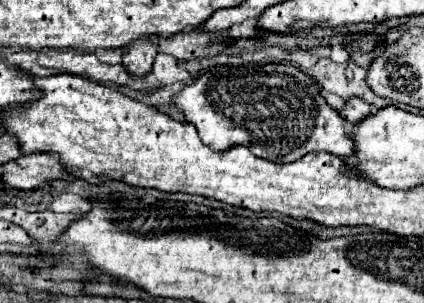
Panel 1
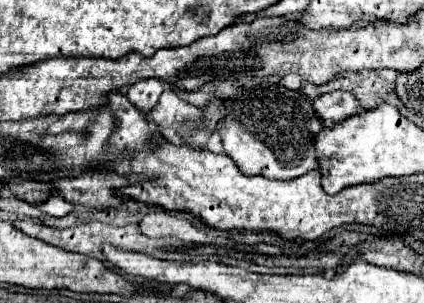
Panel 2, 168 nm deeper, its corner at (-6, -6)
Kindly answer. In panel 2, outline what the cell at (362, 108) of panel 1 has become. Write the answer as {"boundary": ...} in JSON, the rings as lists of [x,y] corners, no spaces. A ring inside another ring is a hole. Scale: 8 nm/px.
{"boundary":[[[330,92],[330,94],[322,94],[320,98],[316,98],[312,102],[312,106],[314,106],[318,118],[322,118],[324,124],[346,120],[348,116],[356,114],[356,110],[360,108],[358,100],[350,92]]]}

